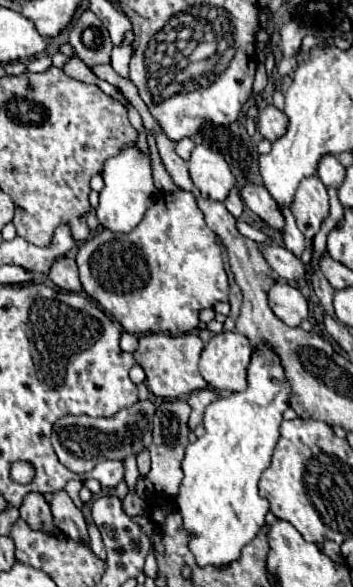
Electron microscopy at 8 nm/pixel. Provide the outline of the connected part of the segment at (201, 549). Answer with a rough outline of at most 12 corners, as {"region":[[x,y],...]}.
{"region":[[268,343],[246,391],[204,413],[176,501],[190,551],[224,567],[268,513],[258,479],[290,385]]}

